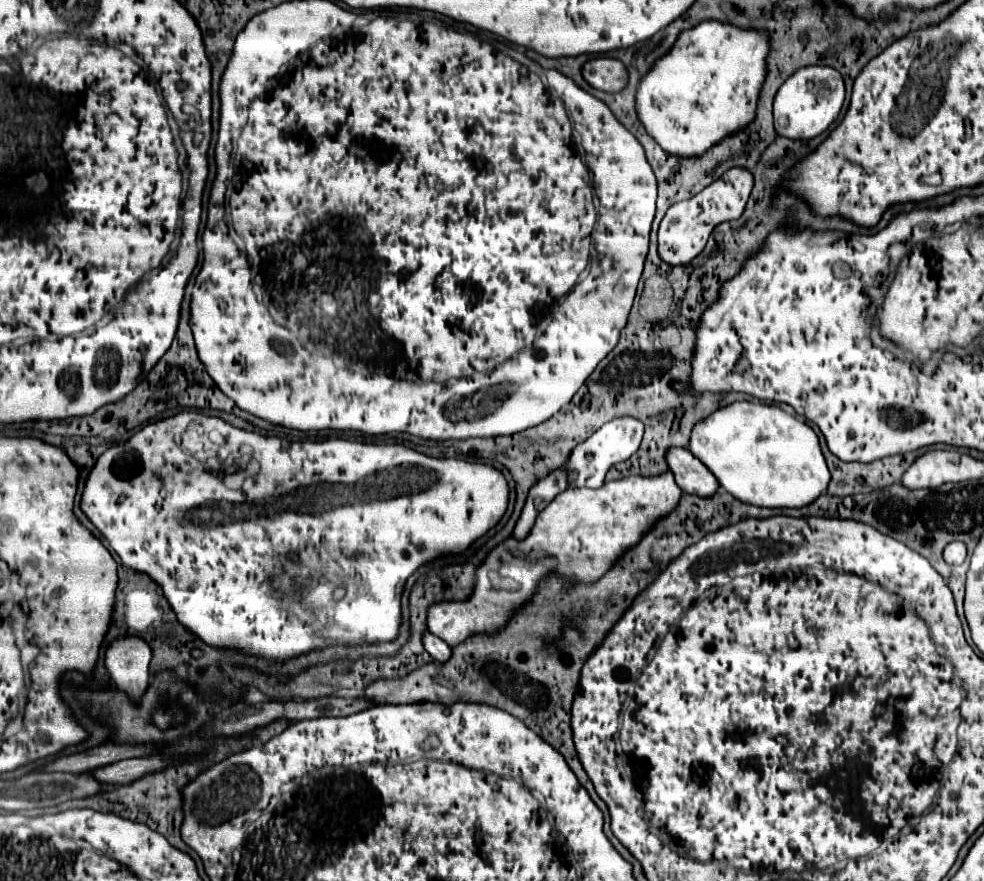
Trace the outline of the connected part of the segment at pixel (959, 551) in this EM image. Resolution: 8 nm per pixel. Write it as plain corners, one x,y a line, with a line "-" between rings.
952,541
944,549
944,561
950,565
962,565
966,559
966,545
962,541

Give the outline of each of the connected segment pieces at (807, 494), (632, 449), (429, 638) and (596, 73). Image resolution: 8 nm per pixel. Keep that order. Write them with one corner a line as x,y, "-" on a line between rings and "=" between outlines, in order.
742,401
720,407
716,413
712,413
692,429
688,449
714,473
724,491
744,503
752,503
758,507
804,507
816,501
830,483
830,471
820,451
818,435
808,423
782,411
778,405
756,405
750,401
=
620,417
620,419
612,419
606,425
602,425
592,437
580,443
570,455
568,465
572,469
576,487
598,489
604,483
604,475
608,473
612,465
630,459
638,451
642,435
644,435
644,425
640,419
634,419
634,417
=
426,633
424,635
424,647
426,647
426,651
436,659
436,661
448,661
448,657
452,655
452,649
442,641
442,639
438,639
436,635
432,635
432,633
=
598,57
598,59
586,61
582,65
582,77
594,89
600,89
606,93
618,93
620,89
624,89
628,81
626,67
618,59
610,59
610,57

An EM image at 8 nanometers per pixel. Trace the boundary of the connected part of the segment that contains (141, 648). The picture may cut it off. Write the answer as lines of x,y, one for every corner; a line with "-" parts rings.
140,637
118,639
106,651
106,667
112,673
112,679
134,701
140,701
148,689
150,657
150,647

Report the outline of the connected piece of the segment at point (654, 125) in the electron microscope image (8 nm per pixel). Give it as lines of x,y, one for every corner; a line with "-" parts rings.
702,21
696,29
686,29
680,33
672,49
640,79
636,89
636,111
640,123
668,155
704,155
712,145
718,145
732,133
744,131
756,119
760,89
768,73
766,57
768,33
760,33
760,29
736,29
736,25
728,25
728,21

